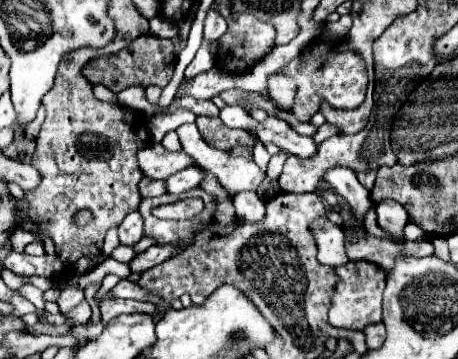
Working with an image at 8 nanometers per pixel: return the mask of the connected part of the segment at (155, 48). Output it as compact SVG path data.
M142 35L136 41L132 41L126 49L114 53L114 55L104 55L104 57L94 57L84 65L82 75L92 83L92 85L104 85L114 93L120 93L122 89L130 85L158 85L166 87L168 81L172 79L174 73L174 43L170 39L160 39L154 35Z

